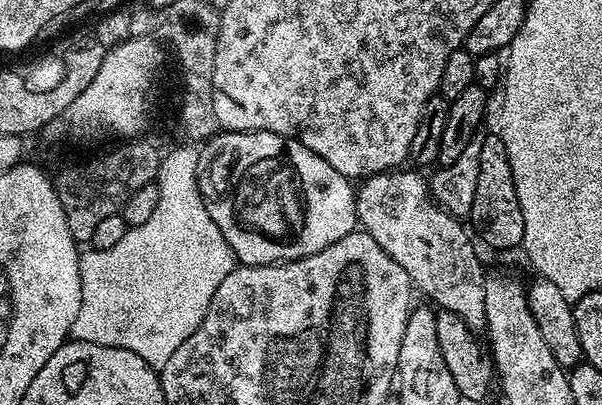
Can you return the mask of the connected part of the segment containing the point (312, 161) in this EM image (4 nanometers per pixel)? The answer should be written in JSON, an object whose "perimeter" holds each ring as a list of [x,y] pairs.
{"perimeter":[[[224,131],[207,140],[199,148],[199,153],[196,180],[200,186],[200,195],[204,199],[204,204],[214,221],[214,225],[218,225],[222,237],[226,237],[226,241],[230,245],[233,256],[243,266],[253,267],[254,265],[285,263],[302,257],[310,257],[310,253],[318,253],[322,249],[326,249],[326,245],[334,245],[334,241],[338,241],[349,235],[351,231],[357,230],[356,191],[353,184],[342,173],[338,173],[338,169],[334,169],[334,165],[330,165],[330,161],[322,161],[322,157],[318,157],[318,153],[306,149],[306,145],[300,142],[299,138],[287,139],[284,135],[269,131]]]}

